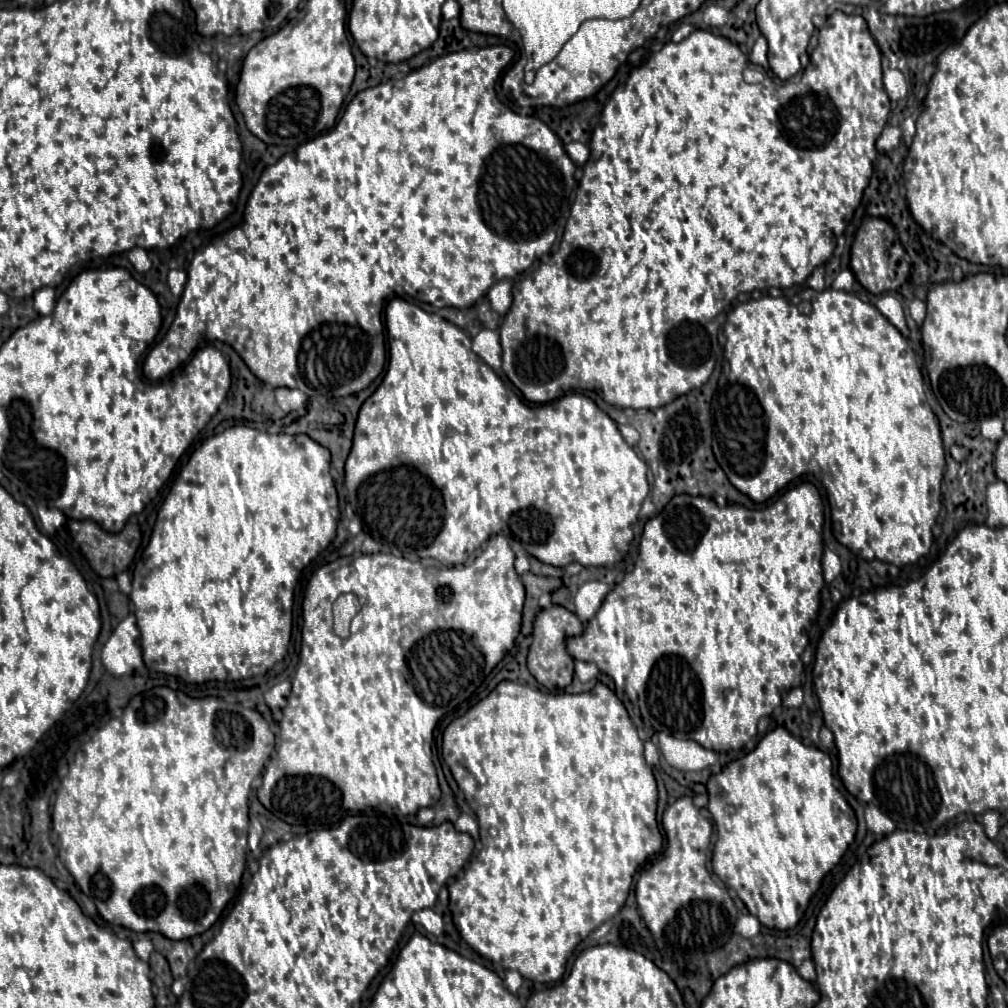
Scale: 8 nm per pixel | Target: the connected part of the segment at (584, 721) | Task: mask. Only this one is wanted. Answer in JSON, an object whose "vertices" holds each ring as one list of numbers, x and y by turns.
{"vertices":[[501,681,485,699,475,703,465,715,453,719,443,731,443,747,441,755,449,765,459,789,465,793,469,807,475,811,479,821,479,833,483,849,477,857,467,865,461,877,457,877,449,885,449,909,461,937,481,955,491,961,501,963,505,969,519,971,525,979,537,983,553,983,559,981,565,973,565,963,577,943,587,937,593,929,597,929,603,921,617,915,627,899,631,881,641,863,661,849,661,833,655,819,657,807,657,785,651,767,647,767,643,757,643,741,637,735,633,721,627,715,627,709,617,699,617,695,603,683,597,683,587,693,543,693,529,685,521,685,515,681]]}

